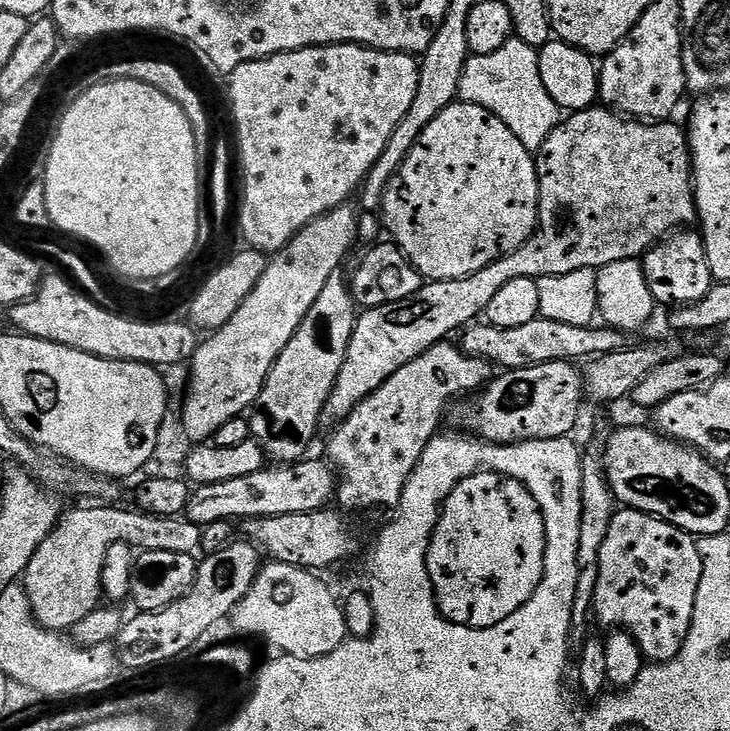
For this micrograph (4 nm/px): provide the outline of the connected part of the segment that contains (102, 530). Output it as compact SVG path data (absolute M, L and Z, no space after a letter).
M82 506L71 512L65 511L56 529L34 550L30 566L26 566L23 577L40 580L42 592L28 592L28 601L33 610L40 610L40 621L49 632L67 633L75 624L82 622L86 614L101 607L104 587L102 566L106 558L108 541L108 516L82 516Z

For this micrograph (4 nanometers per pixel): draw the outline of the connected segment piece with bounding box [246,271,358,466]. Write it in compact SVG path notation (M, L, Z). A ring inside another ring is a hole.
M345 273L330 274L326 286L322 286L322 294L318 294L297 332L278 354L262 386L262 394L246 416L251 439L260 444L269 461L287 466L309 455L308 447L322 426L320 415L334 388L338 370L346 362L357 315L358 305Z

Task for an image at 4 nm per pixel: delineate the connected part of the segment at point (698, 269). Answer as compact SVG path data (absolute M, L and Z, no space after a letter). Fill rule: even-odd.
M677 230L660 241L654 248L649 248L642 257L644 277L653 301L671 306L693 304L712 289L713 279L710 266L706 262L704 241L699 231Z

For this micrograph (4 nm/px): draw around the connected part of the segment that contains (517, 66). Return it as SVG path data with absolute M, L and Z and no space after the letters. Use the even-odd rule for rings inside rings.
M515 38L508 40L502 50L494 50L494 54L469 55L462 70L459 94L463 103L482 106L490 110L490 114L502 118L514 138L533 154L539 152L562 119L562 109L550 94L546 94L546 86L542 86L542 74L538 74L539 57L537 49Z

